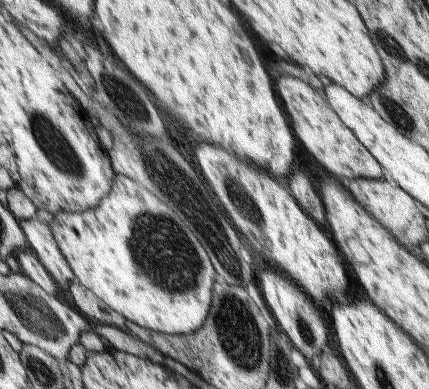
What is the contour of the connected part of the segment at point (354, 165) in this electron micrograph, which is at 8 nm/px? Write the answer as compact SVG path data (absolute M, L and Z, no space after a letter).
M281 75L277 79L277 97L285 105L285 113L289 115L289 125L295 133L295 137L301 141L305 151L333 177L341 181L351 179L381 179L383 167L373 159L373 155L359 143L359 139L343 125L339 115L329 107L327 99L321 97L315 89L311 89L307 83L303 83L299 77L287 77Z

